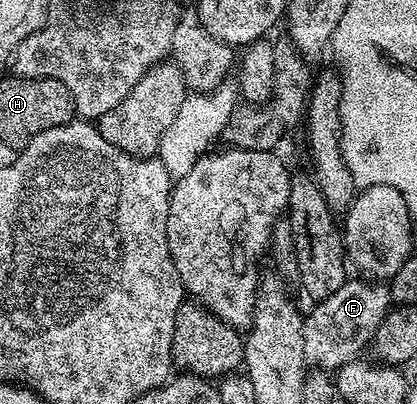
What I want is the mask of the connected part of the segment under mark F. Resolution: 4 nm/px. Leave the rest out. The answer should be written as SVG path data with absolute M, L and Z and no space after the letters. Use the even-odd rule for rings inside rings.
M349 278L338 290L327 293L319 301L319 311L309 311L304 319L305 358L309 365L335 370L357 359L361 353L357 342L368 342L368 334L375 336L393 303L389 285L369 283L367 279Z

